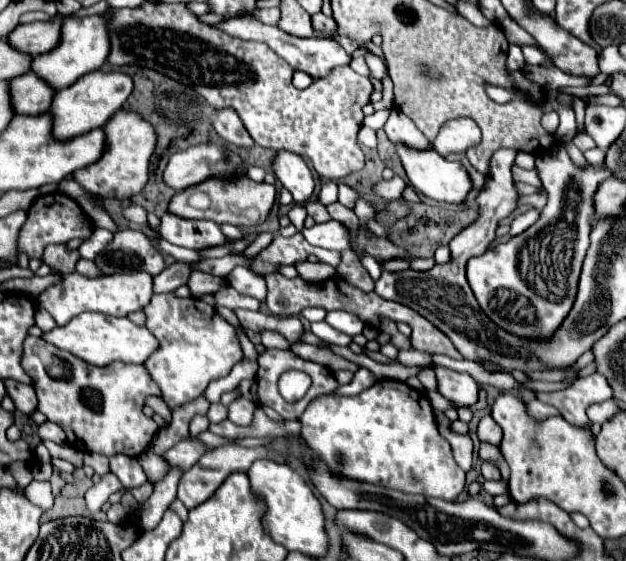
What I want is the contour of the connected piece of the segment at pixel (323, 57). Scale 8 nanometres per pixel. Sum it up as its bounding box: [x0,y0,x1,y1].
[213,16,351,78]

